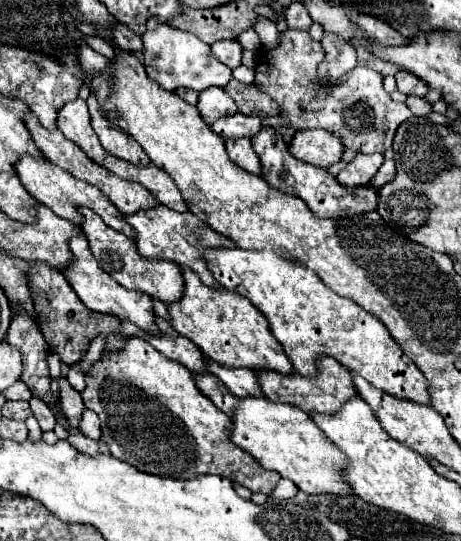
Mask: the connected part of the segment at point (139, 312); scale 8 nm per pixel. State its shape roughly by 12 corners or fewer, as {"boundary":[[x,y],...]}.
{"boundary":[[86,236],[70,240],[64,276],[96,312],[156,332],[152,298],[120,286]]}

